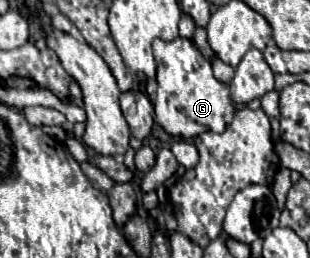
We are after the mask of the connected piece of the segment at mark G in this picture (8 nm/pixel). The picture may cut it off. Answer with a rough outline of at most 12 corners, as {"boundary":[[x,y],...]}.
{"boundary":[[155,40],[155,121],[223,132],[235,106],[193,40]]}

